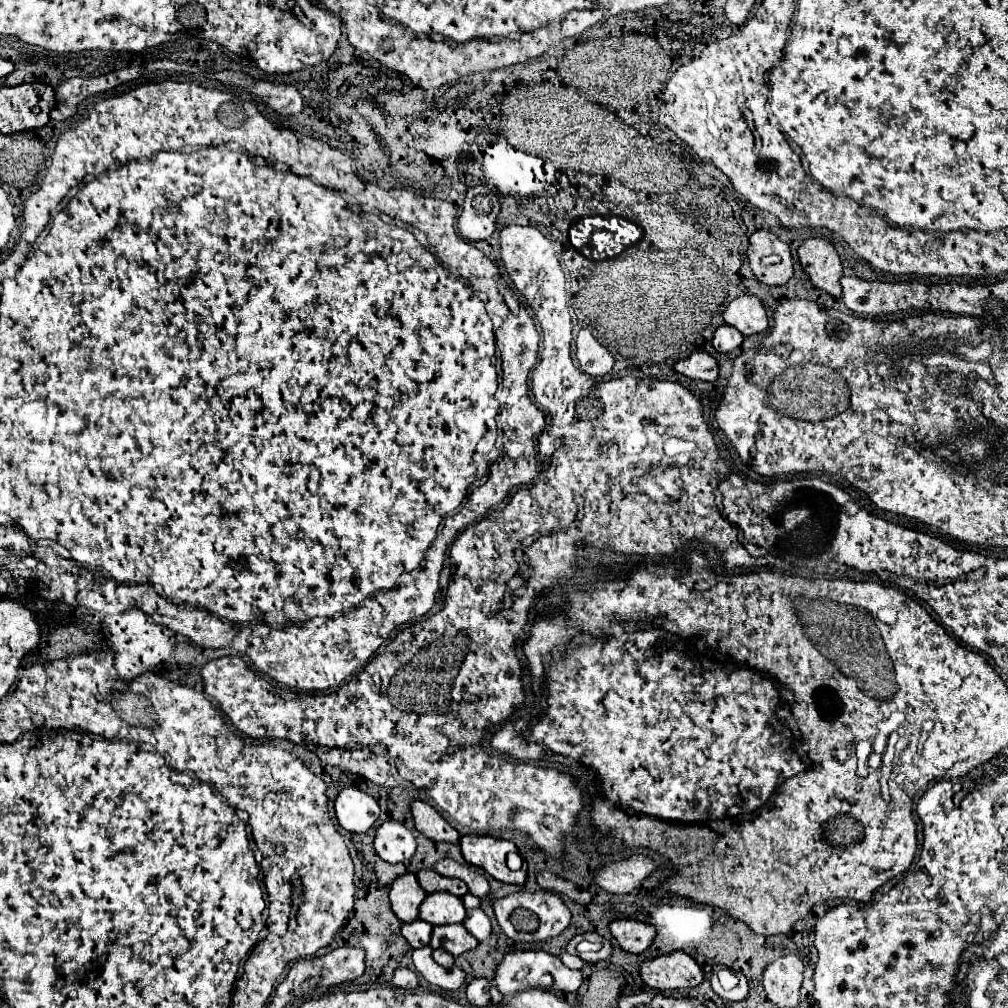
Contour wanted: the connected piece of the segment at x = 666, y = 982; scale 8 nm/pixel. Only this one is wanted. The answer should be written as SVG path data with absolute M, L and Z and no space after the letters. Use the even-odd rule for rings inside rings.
M681 950L641 962L639 976L649 988L657 992L673 988L693 988L703 982L703 970L689 954Z

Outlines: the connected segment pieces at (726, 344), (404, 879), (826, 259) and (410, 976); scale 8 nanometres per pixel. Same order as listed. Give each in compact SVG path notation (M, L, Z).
M729 324L719 326L719 328L715 330L715 334L713 334L713 340L711 340L713 348L715 348L719 354L733 352L735 348L741 346L741 342L743 342L743 336L739 334L737 328L733 328L733 326L729 326Z
M407 872L399 876L389 890L391 910L401 922L413 922L419 918L419 906L425 900L425 890L419 886L415 874Z
M807 238L799 246L797 256L813 286L829 292L831 296L841 296L839 278L843 274L843 268L831 242L825 238Z
M397 968L393 974L393 984L405 990L415 990L417 988L417 974L409 968Z

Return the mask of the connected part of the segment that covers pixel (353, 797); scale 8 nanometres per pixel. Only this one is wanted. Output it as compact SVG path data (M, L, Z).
M343 788L335 800L339 824L347 832L367 832L379 818L379 804L359 788Z

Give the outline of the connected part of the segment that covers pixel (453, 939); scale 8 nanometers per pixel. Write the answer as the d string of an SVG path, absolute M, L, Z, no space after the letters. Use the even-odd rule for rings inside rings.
M445 924L433 926L431 948L443 948L453 956L459 956L467 950L473 950L479 942L465 930L463 924Z

